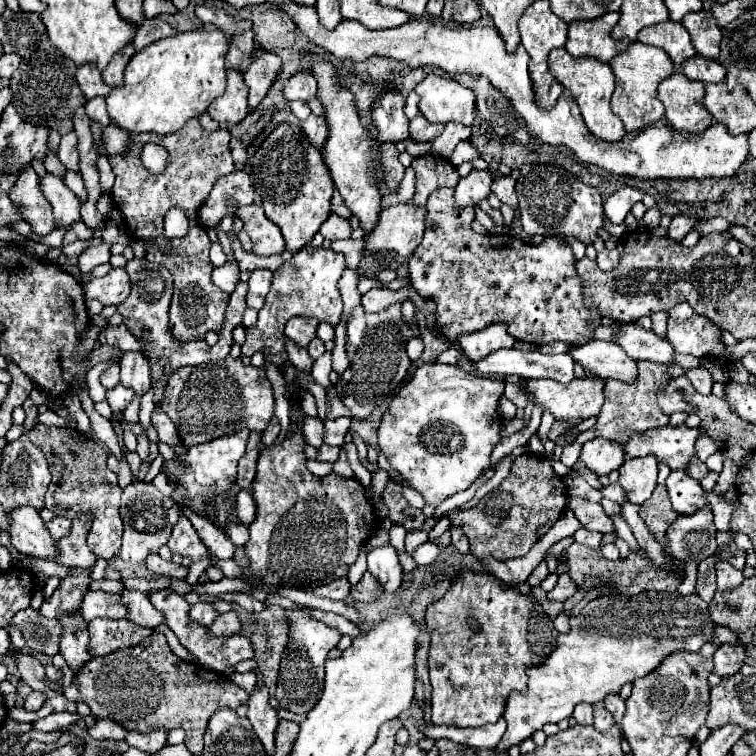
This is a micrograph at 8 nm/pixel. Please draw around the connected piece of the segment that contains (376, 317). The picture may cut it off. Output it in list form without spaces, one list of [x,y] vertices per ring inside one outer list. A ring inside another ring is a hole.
[[[393,303],[389,309],[379,313],[367,313],[363,307],[355,307],[347,321],[347,359],[349,367],[341,375],[343,405],[351,409],[357,421],[367,419],[377,407],[391,401],[401,385],[411,359],[405,353],[409,337],[417,337],[417,321],[411,325],[401,317],[401,303]]]

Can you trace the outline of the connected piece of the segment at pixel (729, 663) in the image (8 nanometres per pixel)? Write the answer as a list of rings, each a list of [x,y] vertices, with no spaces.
[[[723,643],[723,645],[715,651],[715,655],[713,655],[713,673],[719,675],[719,677],[733,675],[733,673],[737,673],[737,671],[741,669],[743,659],[745,659],[743,645]]]

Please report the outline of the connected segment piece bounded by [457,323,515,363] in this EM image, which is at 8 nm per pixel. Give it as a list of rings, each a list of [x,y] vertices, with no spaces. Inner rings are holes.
[[[489,325],[489,329],[483,331],[473,331],[473,333],[465,333],[457,339],[463,355],[475,363],[483,357],[487,357],[489,353],[497,351],[497,349],[509,349],[515,345],[515,339],[509,335],[507,325]]]

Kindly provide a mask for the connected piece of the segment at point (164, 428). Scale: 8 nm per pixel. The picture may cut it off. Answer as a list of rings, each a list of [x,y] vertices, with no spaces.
[[[153,409],[151,423],[153,423],[155,431],[159,433],[159,441],[163,441],[167,445],[179,445],[181,443],[181,441],[177,441],[177,429],[175,429],[173,421],[169,421],[169,417],[165,415],[163,409]]]

